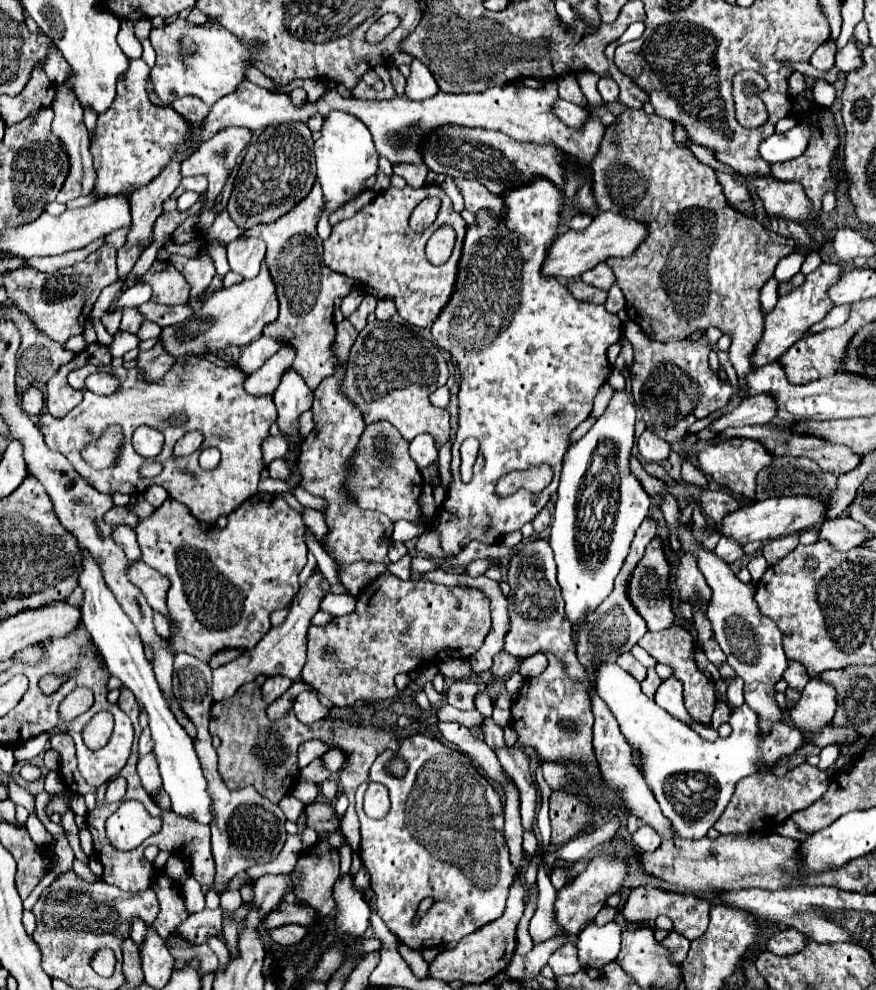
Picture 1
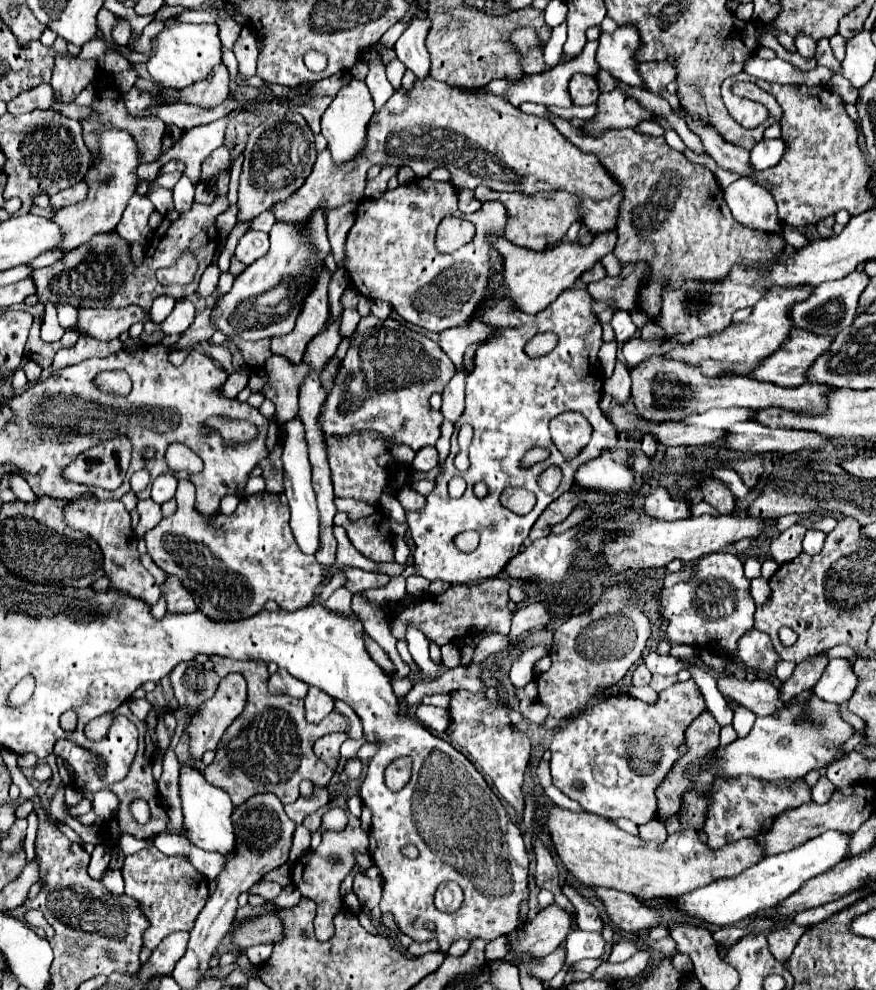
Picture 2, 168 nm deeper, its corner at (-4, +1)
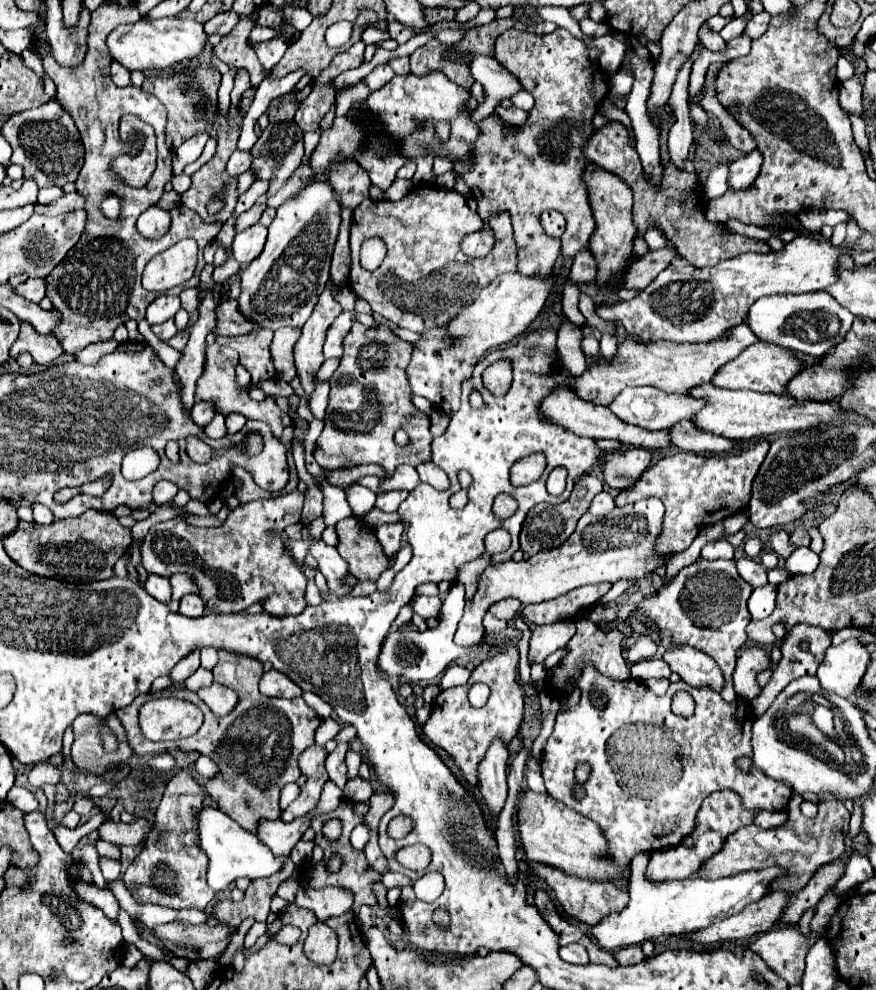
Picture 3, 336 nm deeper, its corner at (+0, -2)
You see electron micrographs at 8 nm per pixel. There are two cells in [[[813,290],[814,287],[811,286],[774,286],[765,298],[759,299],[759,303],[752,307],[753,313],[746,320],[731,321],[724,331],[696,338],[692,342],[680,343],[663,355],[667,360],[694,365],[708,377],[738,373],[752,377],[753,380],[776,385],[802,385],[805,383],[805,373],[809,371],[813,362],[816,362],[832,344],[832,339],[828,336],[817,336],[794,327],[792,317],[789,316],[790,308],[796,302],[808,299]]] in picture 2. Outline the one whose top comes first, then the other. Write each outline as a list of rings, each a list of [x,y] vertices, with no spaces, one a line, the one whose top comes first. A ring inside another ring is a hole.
[[[774,286],[765,298],[759,299],[759,303],[752,307],[753,313],[746,320],[731,321],[724,331],[696,338],[692,342],[680,343],[663,355],[667,360],[694,365],[708,377],[721,377],[734,373],[746,375],[752,372],[763,359],[776,352],[781,347],[781,343],[788,339],[794,328],[792,317],[789,316],[790,308],[796,302],[808,299],[813,290],[814,287],[811,286],[795,288]]]
[[[794,327],[788,339],[781,343],[781,347],[768,358],[763,359],[752,372],[746,375],[752,377],[753,380],[775,383],[776,385],[791,387],[802,385],[805,383],[805,373],[809,371],[813,362],[816,362],[817,358],[827,351],[831,344],[832,339],[829,339],[828,336],[817,336],[812,332],[802,330],[802,328]]]

